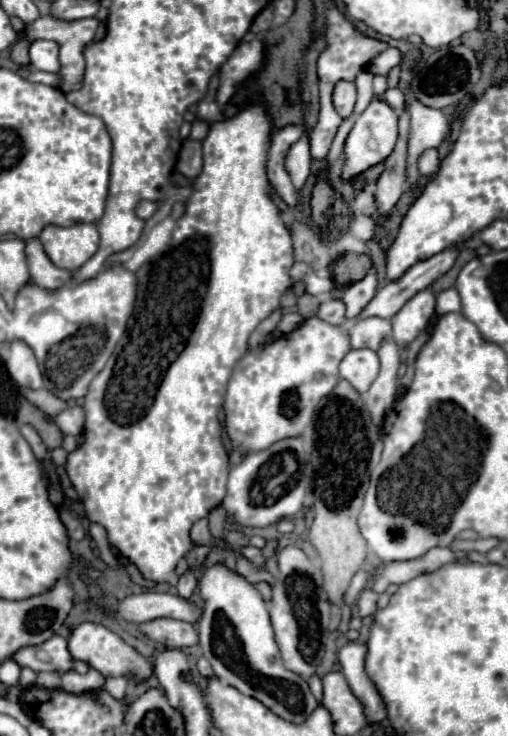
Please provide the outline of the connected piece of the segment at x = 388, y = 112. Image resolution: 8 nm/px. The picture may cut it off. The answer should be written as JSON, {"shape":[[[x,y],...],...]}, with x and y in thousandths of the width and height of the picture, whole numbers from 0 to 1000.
{"shape":[[[732,136],[724,141],[724,147],[705,158],[697,174],[689,177],[689,182],[681,188],[677,207],[673,207],[677,220],[673,220],[673,234],[669,234],[673,247],[685,247],[697,239],[720,234],[724,228],[748,223],[748,217],[760,217],[776,204],[780,188],[783,188],[783,158],[780,158],[780,152],[756,136]]]}

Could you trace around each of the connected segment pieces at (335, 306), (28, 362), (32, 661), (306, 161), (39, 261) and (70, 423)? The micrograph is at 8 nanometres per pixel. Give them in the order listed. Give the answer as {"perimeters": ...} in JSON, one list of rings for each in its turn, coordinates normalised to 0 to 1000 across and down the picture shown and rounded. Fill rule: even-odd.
{"perimeters":[[[[642,408],[630,413],[626,429],[650,440],[681,440],[681,416],[673,408]]],[[[28,462],[20,470],[20,489],[16,489],[16,505],[20,511],[51,527],[83,527],[87,522],[87,511],[83,503],[75,497],[75,489],[63,478],[63,473],[43,465],[43,462]]],[[[102,864],[79,878],[59,878],[28,889],[28,897],[39,905],[55,905],[71,913],[138,913],[146,910],[146,894],[134,883],[134,870],[122,864]]],[[[598,179],[587,193],[579,193],[563,209],[563,231],[575,242],[575,250],[583,258],[594,258],[606,236],[610,236],[610,196],[606,196],[606,182]]],[[[75,323],[51,326],[47,329],[51,337],[51,353],[55,353],[55,367],[59,367],[59,378],[67,380],[67,386],[75,386],[79,391],[94,391],[94,394],[110,394],[122,386],[138,383],[138,370],[118,367],[114,361],[106,361],[98,356],[98,351],[87,345],[87,337],[79,332]]],[[[142,552],[122,557],[110,568],[106,568],[110,579],[122,584],[122,590],[142,590],[142,592],[157,592],[161,582],[165,582],[165,557],[157,552]]]]}

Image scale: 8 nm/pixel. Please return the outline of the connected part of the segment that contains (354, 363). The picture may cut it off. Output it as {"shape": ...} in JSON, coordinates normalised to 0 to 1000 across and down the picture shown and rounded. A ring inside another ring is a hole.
{"shape":[[[724,473],[689,476],[669,492],[669,511],[685,516],[709,535],[728,527],[748,503],[744,481]]]}

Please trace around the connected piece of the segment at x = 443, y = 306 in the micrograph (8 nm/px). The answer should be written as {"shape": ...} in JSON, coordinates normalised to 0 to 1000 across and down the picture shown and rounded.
{"shape":[[[878,391],[858,402],[858,427],[886,427],[886,424],[906,424],[906,402],[902,394]]]}

